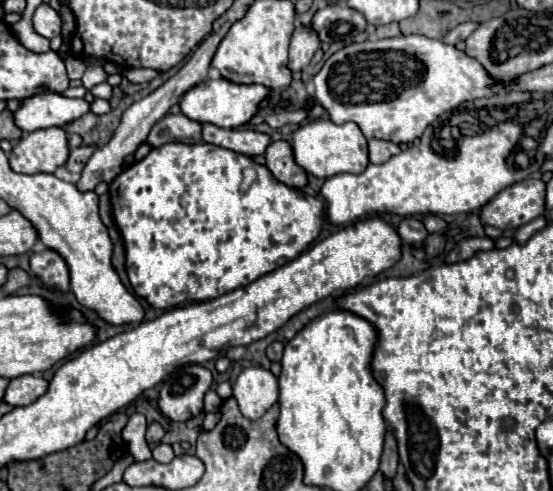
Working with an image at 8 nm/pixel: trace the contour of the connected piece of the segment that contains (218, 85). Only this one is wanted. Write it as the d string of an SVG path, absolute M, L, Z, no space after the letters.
M225 78L219 80L205 80L197 86L193 86L183 98L181 98L181 112L189 116L191 120L197 120L201 124L215 124L221 128L237 128L247 124L257 112L261 102L267 100L267 106L271 110L281 110L289 106L289 100L283 100L279 96L273 96L269 88L261 84L235 84Z

